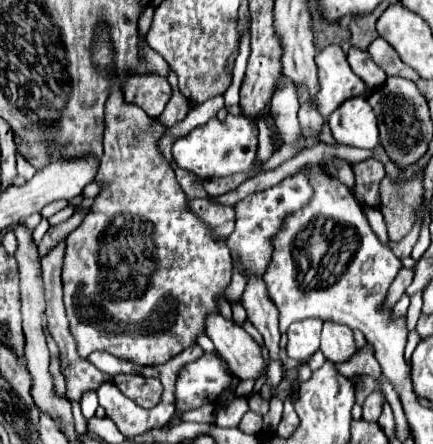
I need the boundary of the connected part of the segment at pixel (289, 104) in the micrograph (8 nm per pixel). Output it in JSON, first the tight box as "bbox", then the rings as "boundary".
{"bbox":[269,82,303,144],"boundary":[[[283,82],[277,86],[277,90],[279,92],[273,96],[269,112],[273,114],[273,120],[279,126],[281,140],[283,140],[283,144],[301,142],[303,136],[295,136],[295,132],[301,132],[299,122],[297,122],[299,102],[297,102],[297,94],[295,94],[295,84]]]}

